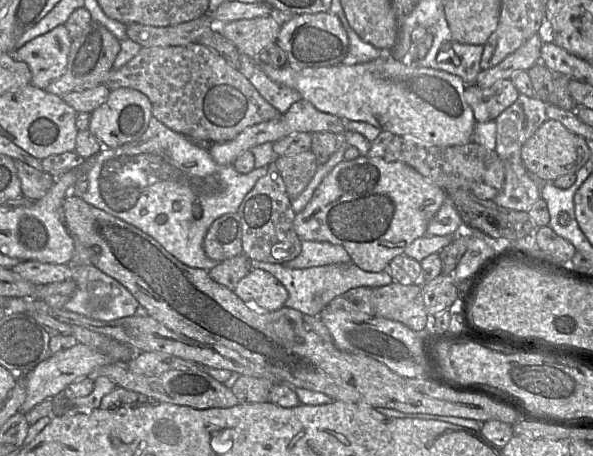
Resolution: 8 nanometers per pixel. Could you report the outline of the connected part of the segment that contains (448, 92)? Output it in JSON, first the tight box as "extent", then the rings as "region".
{"extent":[259,55,476,146],"region":[[[391,55],[353,65],[276,68],[260,62],[259,66],[272,81],[296,90],[317,109],[343,120],[366,122],[432,146],[460,146],[472,141],[476,120],[465,99],[467,85],[446,71],[396,61]]]}

